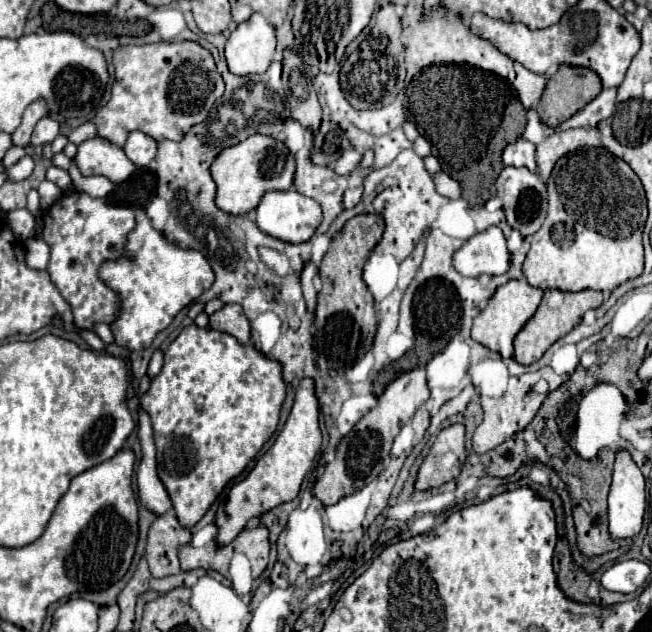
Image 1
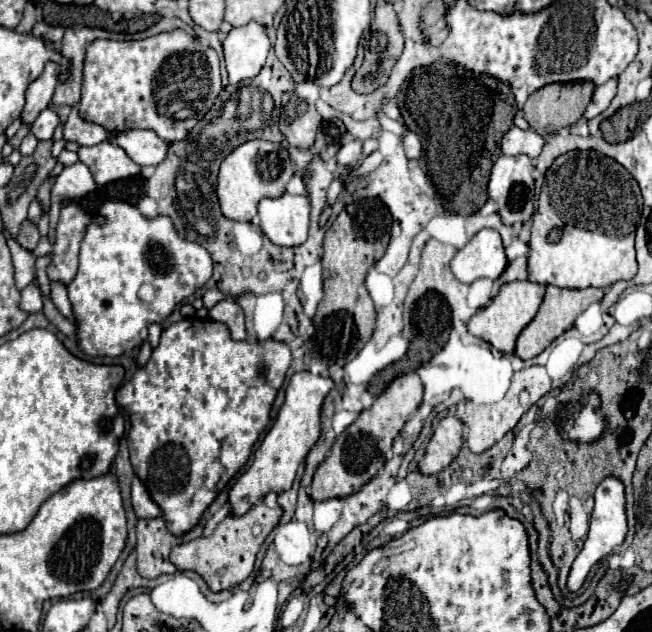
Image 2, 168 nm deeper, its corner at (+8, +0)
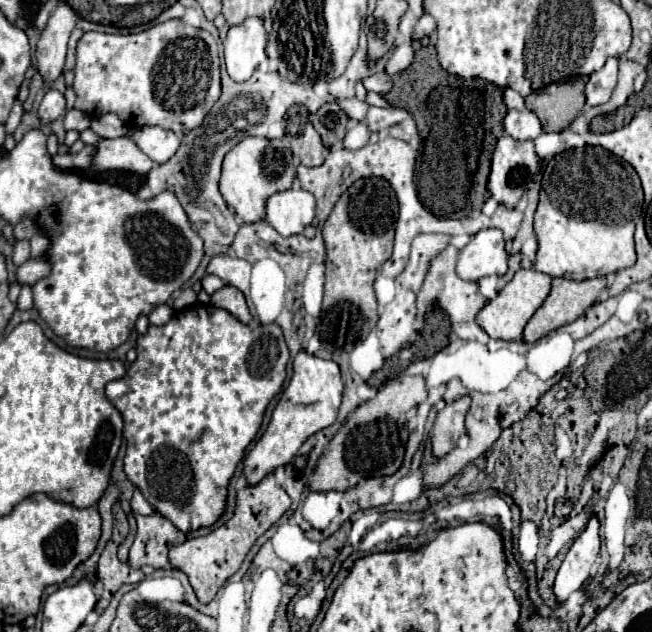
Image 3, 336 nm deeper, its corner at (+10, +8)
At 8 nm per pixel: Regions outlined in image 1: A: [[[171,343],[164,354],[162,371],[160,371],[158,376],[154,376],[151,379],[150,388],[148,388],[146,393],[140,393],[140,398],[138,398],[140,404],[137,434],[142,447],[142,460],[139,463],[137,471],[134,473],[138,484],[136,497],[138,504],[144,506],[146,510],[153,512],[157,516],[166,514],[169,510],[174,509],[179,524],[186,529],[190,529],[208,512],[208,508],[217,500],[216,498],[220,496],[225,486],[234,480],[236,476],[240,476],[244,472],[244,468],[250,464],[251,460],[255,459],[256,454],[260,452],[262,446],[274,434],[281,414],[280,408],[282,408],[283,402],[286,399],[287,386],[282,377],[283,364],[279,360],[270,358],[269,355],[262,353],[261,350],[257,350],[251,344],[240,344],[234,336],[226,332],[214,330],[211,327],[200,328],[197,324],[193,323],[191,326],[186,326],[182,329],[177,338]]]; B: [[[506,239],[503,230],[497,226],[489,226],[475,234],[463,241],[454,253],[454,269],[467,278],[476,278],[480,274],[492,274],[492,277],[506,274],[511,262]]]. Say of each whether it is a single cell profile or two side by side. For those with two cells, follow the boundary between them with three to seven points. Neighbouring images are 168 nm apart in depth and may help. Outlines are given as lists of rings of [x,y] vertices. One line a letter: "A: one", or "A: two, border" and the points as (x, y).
A: two, border (139, 409), (141, 408), (150, 420), (157, 477), (165, 488), (173, 508)
B: one

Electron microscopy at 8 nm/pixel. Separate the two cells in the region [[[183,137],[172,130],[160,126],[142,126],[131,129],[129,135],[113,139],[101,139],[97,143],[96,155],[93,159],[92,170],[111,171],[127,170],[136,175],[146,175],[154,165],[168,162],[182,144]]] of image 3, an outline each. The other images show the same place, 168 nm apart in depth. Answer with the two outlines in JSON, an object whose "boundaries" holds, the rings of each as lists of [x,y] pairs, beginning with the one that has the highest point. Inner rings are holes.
{"boundaries":[[[[160,126],[131,129],[129,136],[136,146],[155,162],[155,165],[168,162],[176,154],[183,140],[181,135]]],[[[129,135],[113,139],[101,139],[97,143],[92,170],[127,170],[136,175],[146,175],[155,162],[144,154]]]]}

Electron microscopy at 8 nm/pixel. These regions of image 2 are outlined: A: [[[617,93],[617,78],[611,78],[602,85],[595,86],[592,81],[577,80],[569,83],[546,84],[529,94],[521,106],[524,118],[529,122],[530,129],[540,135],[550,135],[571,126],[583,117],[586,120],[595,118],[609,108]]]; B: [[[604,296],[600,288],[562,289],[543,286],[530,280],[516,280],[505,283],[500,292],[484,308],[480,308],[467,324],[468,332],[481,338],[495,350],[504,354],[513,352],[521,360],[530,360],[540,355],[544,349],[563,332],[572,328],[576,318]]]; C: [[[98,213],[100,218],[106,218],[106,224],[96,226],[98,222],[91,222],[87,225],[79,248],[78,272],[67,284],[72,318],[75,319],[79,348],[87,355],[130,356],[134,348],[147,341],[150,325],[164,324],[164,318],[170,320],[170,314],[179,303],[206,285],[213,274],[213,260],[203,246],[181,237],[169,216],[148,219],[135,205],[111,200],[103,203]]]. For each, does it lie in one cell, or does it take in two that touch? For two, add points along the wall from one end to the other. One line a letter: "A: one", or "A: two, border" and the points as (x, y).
A: two, border (595, 86), (589, 101), (583, 116)
B: two, border (545, 286), (543, 298), (537, 311), (517, 335), (514, 351)
C: one

